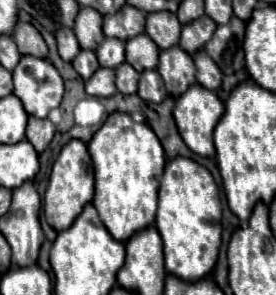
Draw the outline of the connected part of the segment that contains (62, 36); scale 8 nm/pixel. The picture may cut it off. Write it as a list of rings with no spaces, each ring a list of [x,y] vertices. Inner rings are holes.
[[[58,30],[56,40],[58,40],[60,58],[64,62],[72,62],[76,58],[76,54],[80,52],[80,46],[78,46],[78,40],[76,40],[74,32],[72,30]]]

